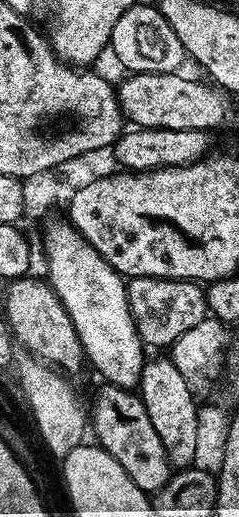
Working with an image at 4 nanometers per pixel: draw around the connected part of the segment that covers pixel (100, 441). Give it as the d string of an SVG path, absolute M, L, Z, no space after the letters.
M101 384L96 398L90 405L90 433L95 444L104 449L138 483L143 493L155 495L166 484L170 476L168 456L162 447L162 439L158 439L158 431L150 424L150 415L146 415L146 407L133 390L123 389L117 385Z

